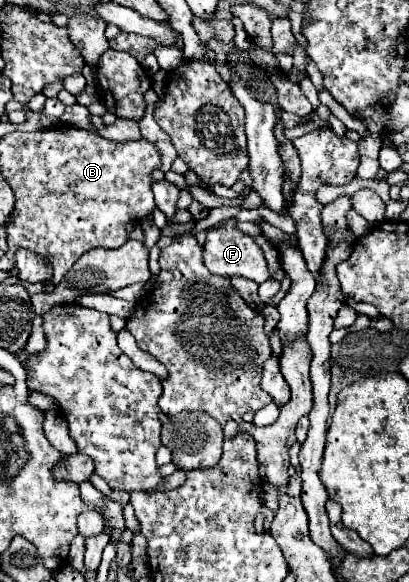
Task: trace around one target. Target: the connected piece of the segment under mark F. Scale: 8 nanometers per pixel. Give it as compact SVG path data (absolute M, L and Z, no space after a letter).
M231 218L223 228L211 228L207 230L207 240L205 240L205 266L219 274L219 276L243 276L243 278L249 278L257 284L265 282L271 278L269 270L267 270L267 262L265 262L265 256L261 252L261 248L253 242L251 236L243 234L241 230L235 228L235 220Z

